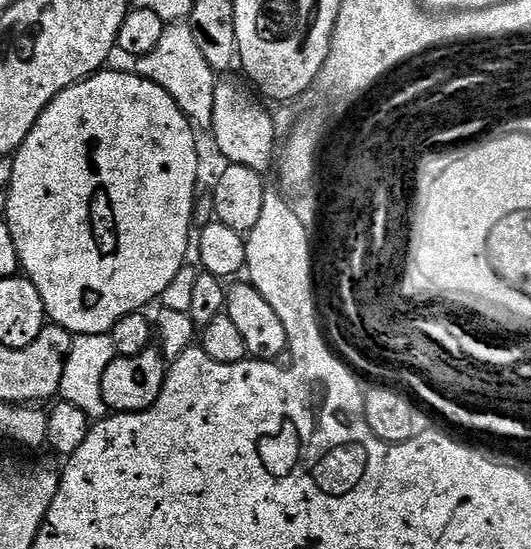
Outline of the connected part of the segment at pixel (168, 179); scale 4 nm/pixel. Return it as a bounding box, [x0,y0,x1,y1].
[6,70,200,335]

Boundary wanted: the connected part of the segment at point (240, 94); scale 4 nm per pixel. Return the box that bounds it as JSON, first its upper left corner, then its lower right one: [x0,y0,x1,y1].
[210,76,278,174]

